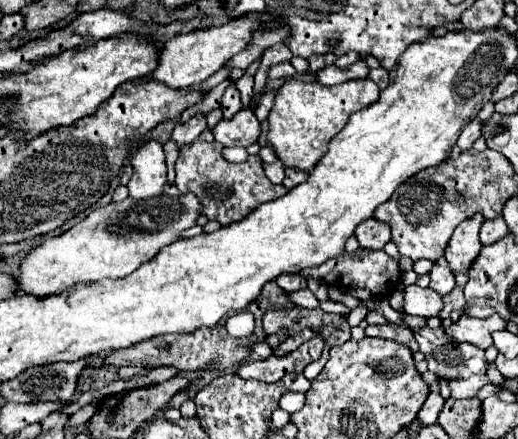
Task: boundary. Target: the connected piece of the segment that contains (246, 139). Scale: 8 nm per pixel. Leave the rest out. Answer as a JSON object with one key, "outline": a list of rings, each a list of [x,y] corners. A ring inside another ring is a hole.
{"outline":[[[251,108],[239,110],[231,120],[221,120],[213,128],[215,140],[223,146],[251,146],[261,136],[261,122]]]}

